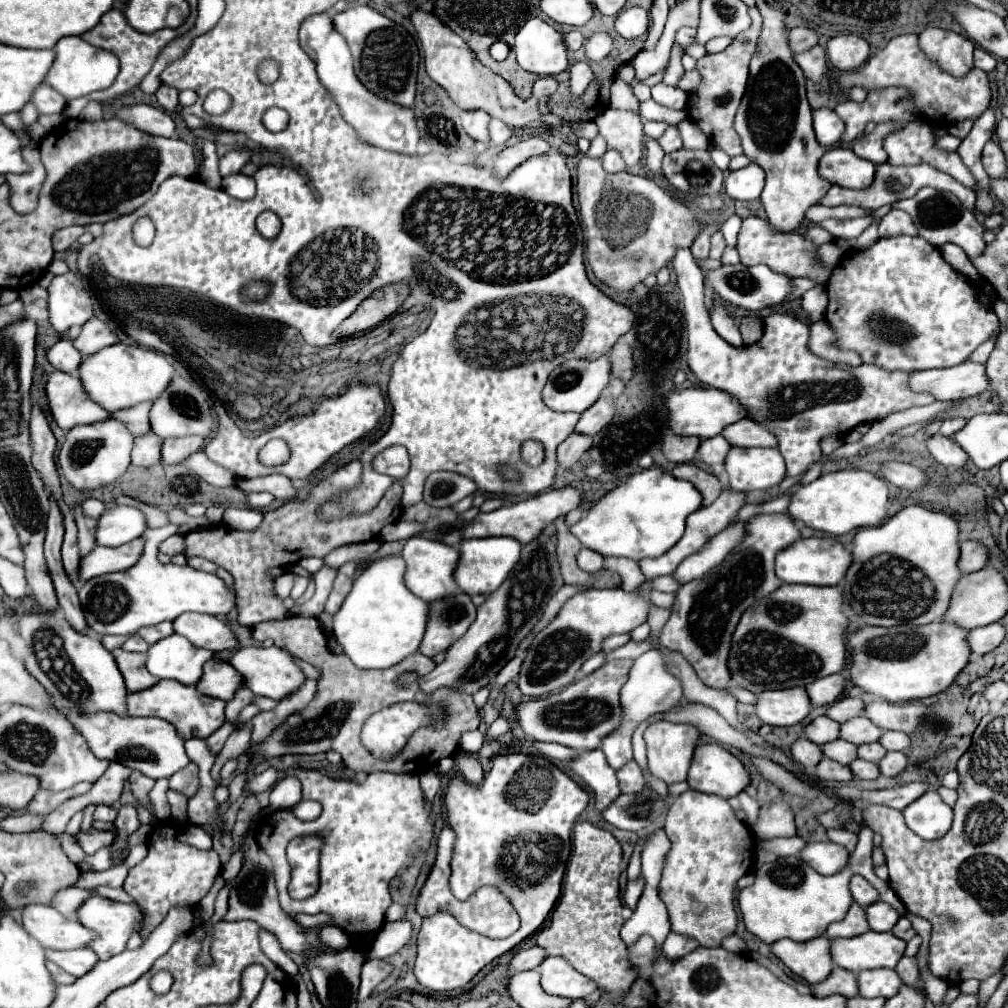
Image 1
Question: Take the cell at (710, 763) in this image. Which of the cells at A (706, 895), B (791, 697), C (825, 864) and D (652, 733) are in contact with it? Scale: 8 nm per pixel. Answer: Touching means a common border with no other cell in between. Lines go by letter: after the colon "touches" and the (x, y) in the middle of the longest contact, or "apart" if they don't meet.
A: touches (708, 793)
B: apart
C: apart
D: touches (691, 760)

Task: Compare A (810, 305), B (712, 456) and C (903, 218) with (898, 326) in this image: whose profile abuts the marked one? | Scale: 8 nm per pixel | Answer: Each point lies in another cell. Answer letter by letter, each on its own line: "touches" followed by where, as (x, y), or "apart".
A: touches (828, 302)
B: apart
C: touches (898, 235)

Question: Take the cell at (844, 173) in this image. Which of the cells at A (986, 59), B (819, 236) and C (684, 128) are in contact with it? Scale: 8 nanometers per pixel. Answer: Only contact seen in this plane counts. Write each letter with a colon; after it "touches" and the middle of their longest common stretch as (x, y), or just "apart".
A: apart
B: apart
C: apart

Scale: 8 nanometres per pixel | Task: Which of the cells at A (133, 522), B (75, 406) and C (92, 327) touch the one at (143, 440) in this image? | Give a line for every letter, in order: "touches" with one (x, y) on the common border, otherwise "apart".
A: apart
B: apart
C: apart

